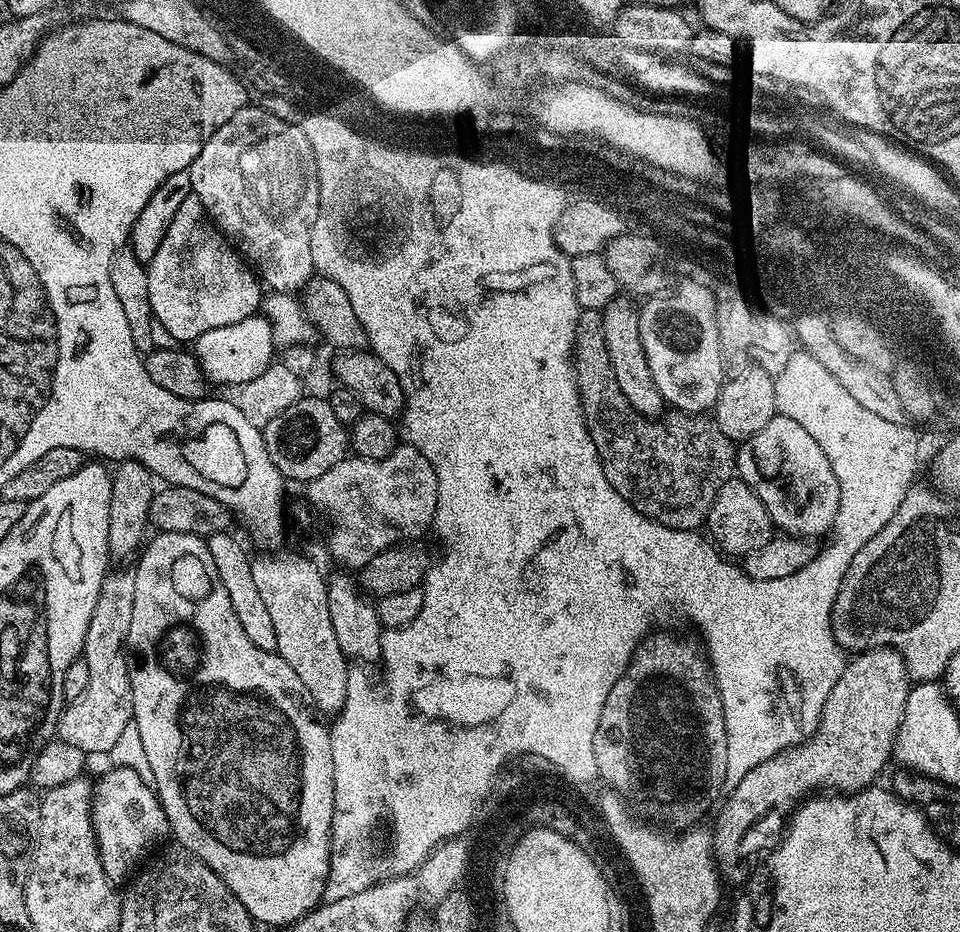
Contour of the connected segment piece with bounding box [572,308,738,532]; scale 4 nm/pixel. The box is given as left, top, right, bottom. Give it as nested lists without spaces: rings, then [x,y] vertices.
[[[589,308],[581,311],[576,323],[576,343],[572,345],[572,366],[574,383],[580,391],[581,412],[591,425],[598,458],[602,462],[610,486],[614,486],[614,490],[618,490],[618,494],[622,494],[622,498],[630,501],[638,511],[652,520],[657,520],[662,526],[687,532],[699,529],[708,519],[710,506],[714,506],[714,498],[718,498],[718,490],[722,490],[722,486],[726,486],[726,482],[733,479],[737,445],[720,432],[715,423],[704,414],[672,410],[659,422],[637,416],[626,402],[622,390],[618,390],[618,382],[610,366],[610,354],[606,354],[600,312]]]

